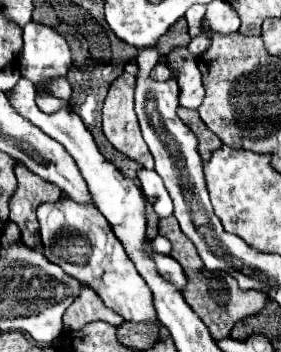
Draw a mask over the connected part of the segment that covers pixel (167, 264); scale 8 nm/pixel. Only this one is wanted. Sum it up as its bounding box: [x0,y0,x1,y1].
[146,242,186,290]

